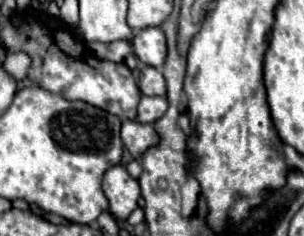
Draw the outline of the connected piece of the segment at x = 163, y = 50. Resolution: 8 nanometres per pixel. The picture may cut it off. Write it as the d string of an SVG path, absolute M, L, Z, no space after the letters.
M150 27L136 33L132 39L132 45L134 45L134 55L142 63L152 65L156 69L164 65L168 55L168 45L166 45L166 35L160 27Z

